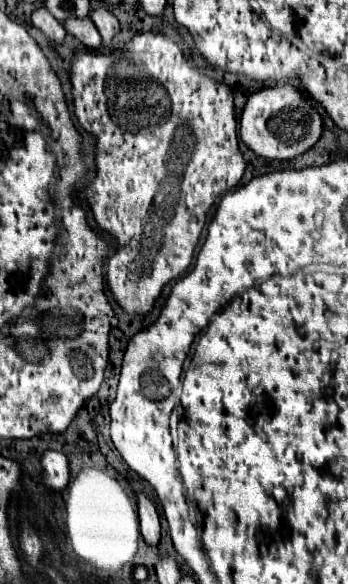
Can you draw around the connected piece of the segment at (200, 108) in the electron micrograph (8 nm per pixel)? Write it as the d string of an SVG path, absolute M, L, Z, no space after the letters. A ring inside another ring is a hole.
M152 31L134 35L108 55L78 51L68 77L76 119L86 133L96 137L96 177L78 193L78 199L88 203L96 225L116 241L116 253L106 269L112 297L126 315L146 317L152 313L164 285L180 277L192 263L214 201L234 189L244 175L246 161L238 149L234 93L226 83L220 85L192 69L182 49L170 37ZM184 131L192 139L184 139Z

